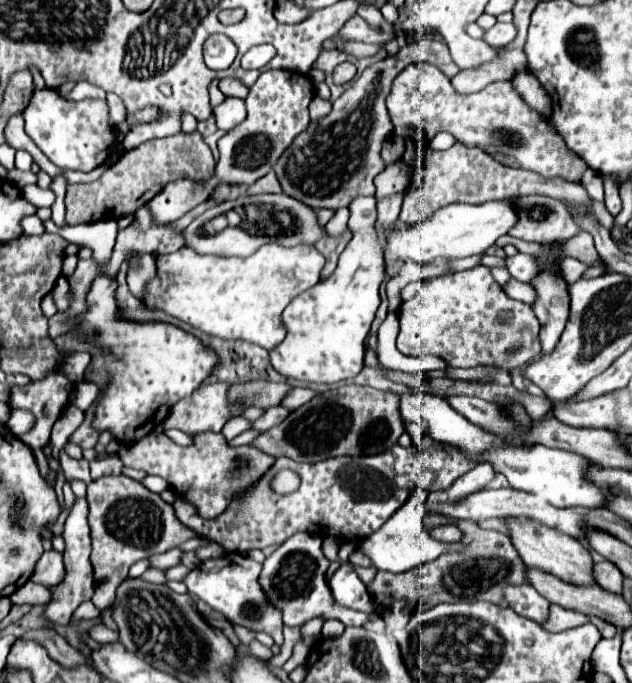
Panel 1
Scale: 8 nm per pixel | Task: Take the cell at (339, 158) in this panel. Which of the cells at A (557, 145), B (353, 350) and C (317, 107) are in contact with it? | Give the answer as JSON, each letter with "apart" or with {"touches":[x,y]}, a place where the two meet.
{"A":{"touches":[393,80]},"B":{"touches":[360,195]},"C":{"touches":[324,115]}}

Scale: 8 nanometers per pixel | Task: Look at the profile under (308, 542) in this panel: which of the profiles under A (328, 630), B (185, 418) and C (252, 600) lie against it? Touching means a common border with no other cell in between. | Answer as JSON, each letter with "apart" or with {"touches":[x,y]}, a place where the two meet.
{"A":{"touches":[338,621]},"B":"apart","C":{"touches":[266,596]}}

